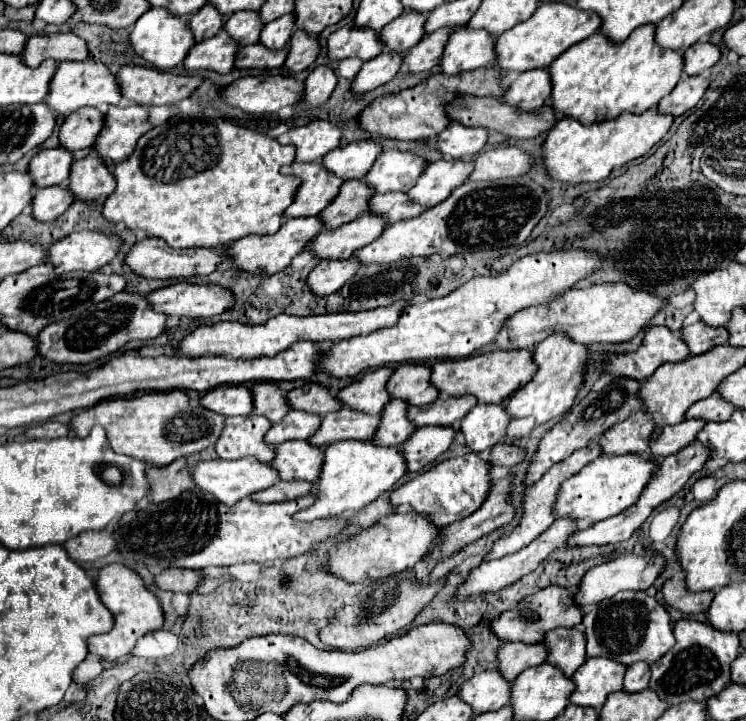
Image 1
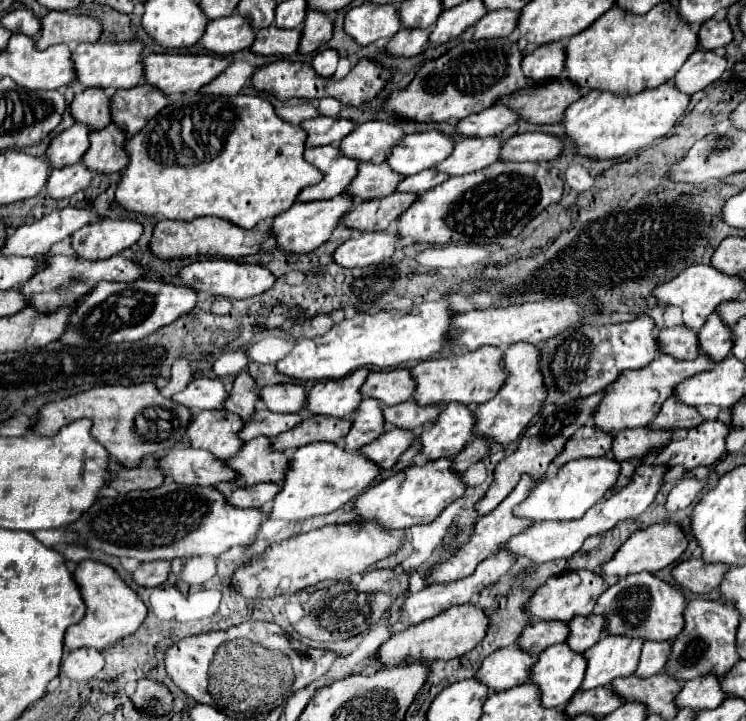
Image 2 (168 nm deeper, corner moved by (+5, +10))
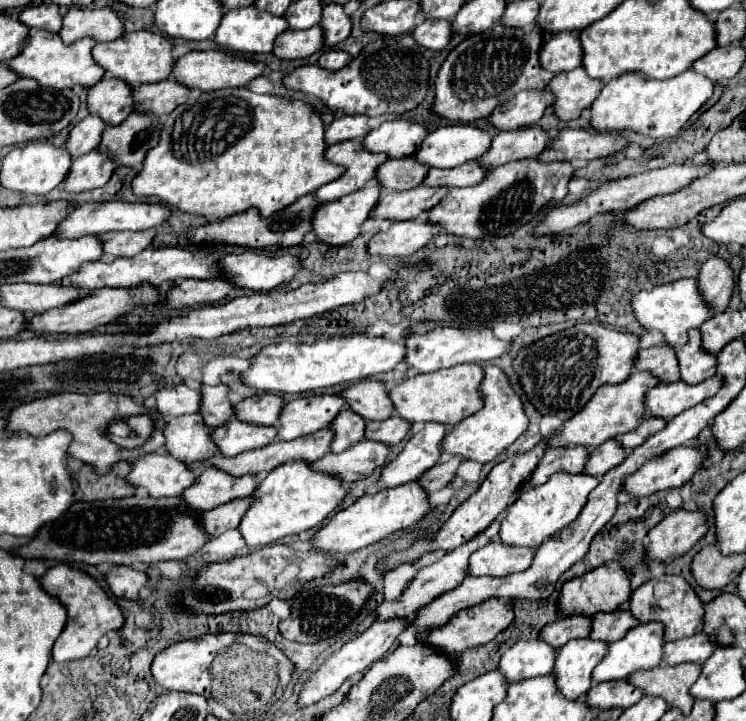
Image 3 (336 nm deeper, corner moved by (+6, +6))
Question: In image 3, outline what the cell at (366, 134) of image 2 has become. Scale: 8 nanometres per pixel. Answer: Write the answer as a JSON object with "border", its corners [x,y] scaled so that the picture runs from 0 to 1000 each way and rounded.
{"border":[[[521,166],[497,180],[487,191],[487,202],[503,214],[519,214],[521,219],[551,216],[562,197],[567,197],[572,180],[570,172],[551,166]]]}

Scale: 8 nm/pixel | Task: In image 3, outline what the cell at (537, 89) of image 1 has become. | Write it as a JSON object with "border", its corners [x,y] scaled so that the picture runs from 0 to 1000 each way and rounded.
{"border":[[[744,47],[728,61],[723,89],[739,103],[749,103],[773,94],[779,78],[782,69],[776,64],[776,47]]]}

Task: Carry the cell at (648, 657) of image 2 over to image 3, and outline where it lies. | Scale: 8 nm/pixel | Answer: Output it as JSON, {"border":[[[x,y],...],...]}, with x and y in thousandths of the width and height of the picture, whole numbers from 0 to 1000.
{"border":[[[934,877],[926,885],[891,890],[889,893],[889,921],[908,924],[916,918],[929,918],[929,921],[942,924],[942,918],[953,910],[953,904],[956,904],[953,888],[942,877]]]}

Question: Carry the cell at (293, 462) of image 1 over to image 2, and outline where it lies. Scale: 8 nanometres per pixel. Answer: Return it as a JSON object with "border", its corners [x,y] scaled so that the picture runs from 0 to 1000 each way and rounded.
{"border":[[[346,605],[324,616],[322,627],[300,638],[303,646],[316,652],[316,669],[300,669],[292,674],[295,682],[306,685],[322,674],[340,674],[343,669],[367,669],[375,671],[383,657],[386,632],[381,627],[367,627],[357,605]]]}

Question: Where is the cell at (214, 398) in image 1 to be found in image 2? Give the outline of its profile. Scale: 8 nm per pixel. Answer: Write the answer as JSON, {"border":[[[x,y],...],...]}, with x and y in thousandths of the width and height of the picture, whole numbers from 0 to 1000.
{"border":[[[276,521],[260,524],[244,544],[233,546],[231,555],[249,566],[268,566],[268,569],[290,569],[298,566],[300,555],[306,552],[306,541],[295,527],[284,527]]]}

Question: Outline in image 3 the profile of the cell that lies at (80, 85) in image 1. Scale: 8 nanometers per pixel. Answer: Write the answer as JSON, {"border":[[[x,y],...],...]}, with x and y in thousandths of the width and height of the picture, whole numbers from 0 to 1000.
{"border":[[[176,44],[165,47],[162,53],[143,58],[143,61],[127,61],[125,67],[125,83],[138,92],[143,105],[151,105],[157,111],[165,111],[170,119],[181,122],[186,117],[202,117],[202,114],[216,114],[227,108],[229,92],[232,92],[232,78],[229,78],[229,58],[227,53],[205,44]]]}

